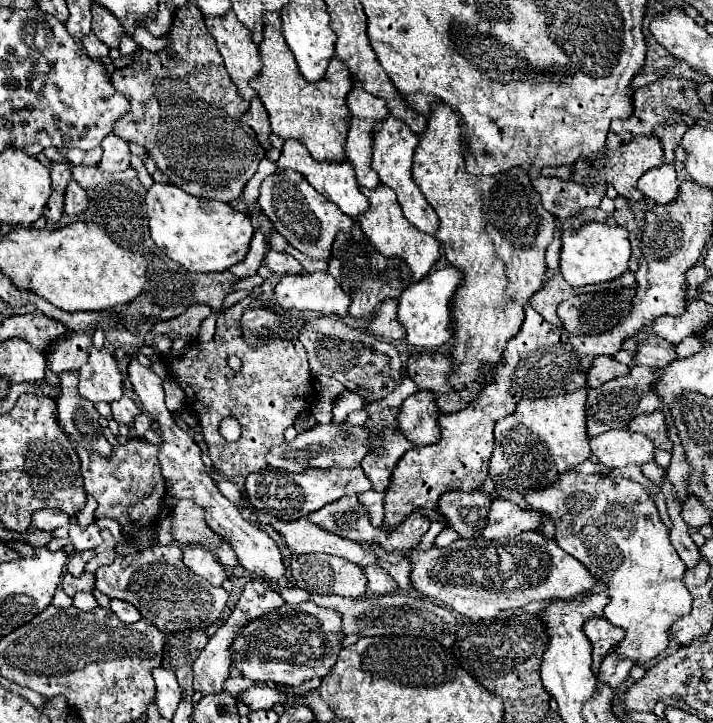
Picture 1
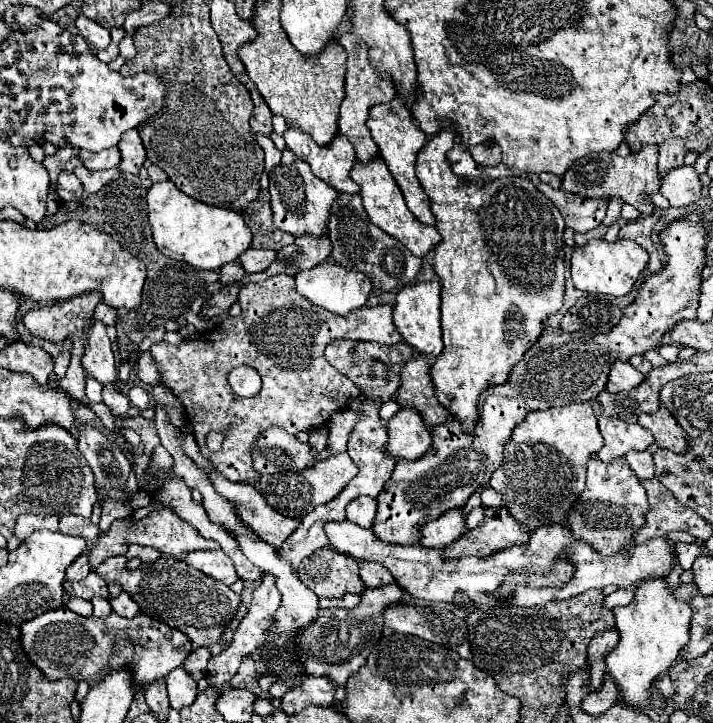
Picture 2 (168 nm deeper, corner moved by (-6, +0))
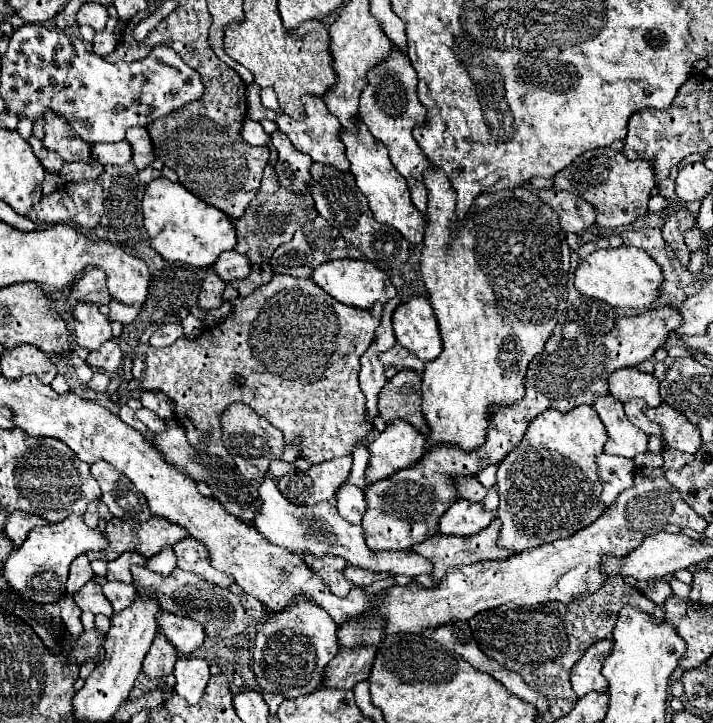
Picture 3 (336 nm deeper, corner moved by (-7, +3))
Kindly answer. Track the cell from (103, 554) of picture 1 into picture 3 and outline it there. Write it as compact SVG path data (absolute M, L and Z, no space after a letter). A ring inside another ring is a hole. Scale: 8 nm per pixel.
M152 516L148 522L132 522L132 520L120 520L112 518L106 524L106 538L108 548L100 552L88 552L88 560L116 560L120 554L132 550L140 552L142 556L150 558L158 554L166 546L174 546L182 538L186 538L188 532L182 530L182 526L172 524L164 518Z

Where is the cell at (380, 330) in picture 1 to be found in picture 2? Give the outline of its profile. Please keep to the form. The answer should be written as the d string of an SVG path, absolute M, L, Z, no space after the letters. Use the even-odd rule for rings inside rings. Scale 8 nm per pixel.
M277 275L277 277L271 277L271 279L263 281L263 283L247 283L247 285L241 287L241 291L239 291L239 303L241 303L241 315L237 315L237 317L231 317L231 315L229 315L229 317L225 317L215 329L203 333L199 339L183 341L183 343L179 343L177 347L175 347L175 345L167 345L165 341L155 343L155 345L151 347L151 355L153 355L155 363L157 363L157 369L161 371L161 383L167 385L167 387L181 399L181 403L183 403L183 407L185 407L185 413L187 413L187 419L191 421L191 425L193 425L193 429L195 429L195 439L197 439L199 451L201 451L205 457L209 457L211 463L213 463L213 467L215 467L217 471L221 471L221 475L225 475L229 481L257 481L259 475L257 475L257 473L253 471L253 467L251 467L251 451L253 451L253 445L257 445L257 439L261 437L261 431L265 431L265 429L269 429L269 427L273 427L273 425L285 429L287 433L299 433L299 431L309 431L311 427L321 427L321 425L329 423L329 417L331 417L333 411L345 409L347 403L349 403L353 397L359 397L359 389L355 387L355 383L351 383L345 375L337 373L337 371L327 363L327 359L323 357L323 349L327 347L327 343L329 343L331 339L335 339L335 337L337 337L337 339L343 339L343 337L345 337L345 339L355 339L355 341L375 341L375 343L381 343L381 345L395 345L395 343L401 341L401 335L399 335L399 331L393 327L393 305L361 307L361 309L357 309L357 311L351 311L347 317L331 315L331 313L325 311L323 307L317 307L317 305L309 303L307 299L303 299L301 295L297 295L295 285L293 285L293 277L289 277L289 275ZM237 365L249 365L249 367L253 367L253 369L259 371L259 375L261 375L261 379L263 379L263 389L261 389L255 397L249 397L249 399L239 397L239 395L235 395L235 391L233 391L231 385L227 383L227 373L229 373L233 367L237 367ZM213 431L215 431L215 433L225 433L223 447L221 447L221 451L217 451L217 453L209 451L209 447L207 447L207 435L213 433Z

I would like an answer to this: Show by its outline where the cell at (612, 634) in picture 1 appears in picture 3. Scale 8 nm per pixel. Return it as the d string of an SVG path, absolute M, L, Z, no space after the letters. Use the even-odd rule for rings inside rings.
M600 640L572 668L570 682L572 682L572 690L578 694L578 698L586 696L588 692L608 692L606 678L602 676L600 670L602 670L602 662L610 654L610 650L612 650L612 642Z

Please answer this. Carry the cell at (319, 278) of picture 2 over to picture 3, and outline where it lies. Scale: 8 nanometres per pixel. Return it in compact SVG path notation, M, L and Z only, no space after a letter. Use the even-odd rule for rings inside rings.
M332 260L314 270L310 276L322 290L326 290L330 296L334 296L338 302L358 308L372 308L376 302L386 304L390 298L396 296L396 288L390 282L388 274L374 266L368 260Z

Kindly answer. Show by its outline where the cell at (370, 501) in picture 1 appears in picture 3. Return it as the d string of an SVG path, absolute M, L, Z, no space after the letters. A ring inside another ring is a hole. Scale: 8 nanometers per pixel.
M344 484L336 494L336 510L344 520L352 524L360 524L364 510L366 510L364 490L354 488L352 484Z

